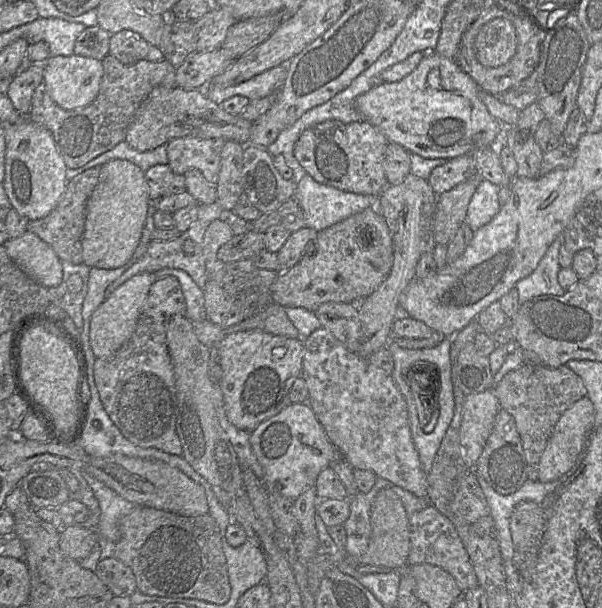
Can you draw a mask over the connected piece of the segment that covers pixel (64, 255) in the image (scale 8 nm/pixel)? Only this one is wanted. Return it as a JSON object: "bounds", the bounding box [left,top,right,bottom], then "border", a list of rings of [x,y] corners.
{"bounds":[27,166,100,263],"border":[[[100,166],[89,168],[67,182],[65,192],[55,208],[44,218],[32,220],[27,231],[49,244],[61,261],[83,263],[82,237],[85,230],[87,201],[98,183]]]}

